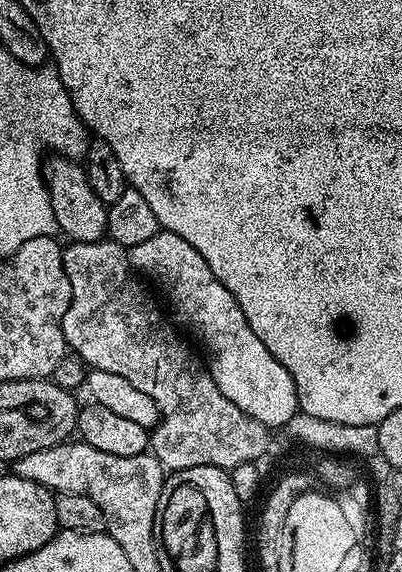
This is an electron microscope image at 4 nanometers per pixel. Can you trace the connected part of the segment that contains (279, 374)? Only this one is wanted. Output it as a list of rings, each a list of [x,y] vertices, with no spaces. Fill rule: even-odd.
[[[166,231],[153,235],[153,239],[145,239],[145,243],[137,243],[137,247],[129,250],[129,256],[136,274],[148,273],[163,288],[175,312],[174,320],[180,326],[183,324],[197,340],[203,341],[204,347],[215,356],[209,361],[209,372],[221,395],[268,430],[286,427],[289,419],[300,412],[293,379],[289,371],[269,355],[265,343],[253,335],[253,327],[249,327],[249,319],[245,319],[237,299],[233,299],[229,287],[209,271],[209,263],[205,263],[181,235]]]

